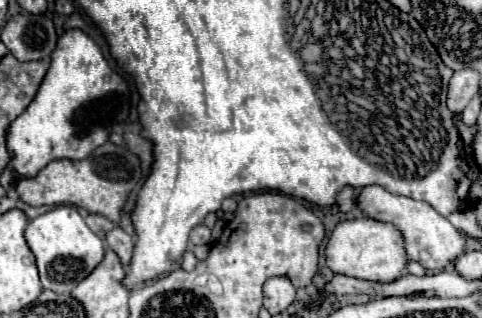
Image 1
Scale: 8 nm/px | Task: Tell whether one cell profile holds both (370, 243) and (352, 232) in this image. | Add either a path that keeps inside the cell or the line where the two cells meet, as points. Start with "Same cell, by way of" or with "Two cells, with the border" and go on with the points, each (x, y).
Same cell, by way of (359, 241)

